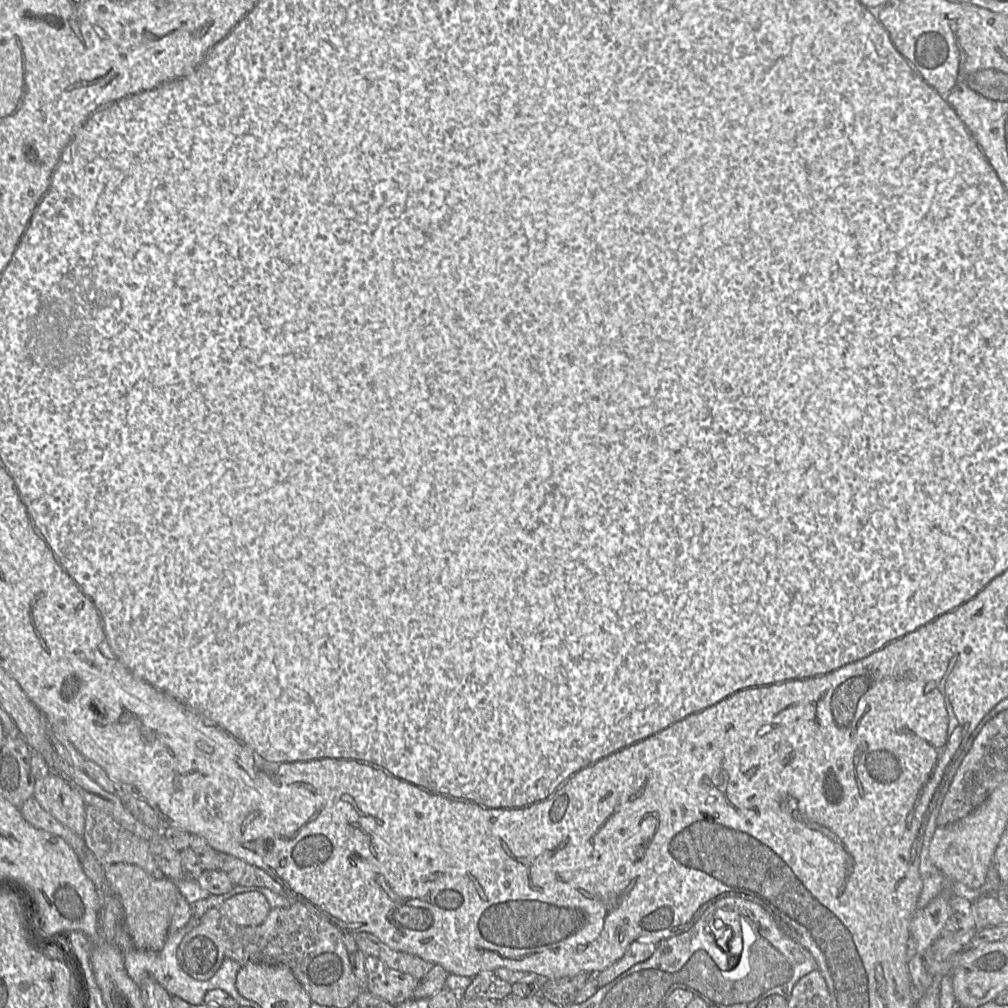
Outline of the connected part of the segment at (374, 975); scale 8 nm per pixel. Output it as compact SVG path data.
M366 956L365 969L367 972L366 990L371 994L392 1005L413 999L413 992L419 983L418 979L388 967L375 956Z

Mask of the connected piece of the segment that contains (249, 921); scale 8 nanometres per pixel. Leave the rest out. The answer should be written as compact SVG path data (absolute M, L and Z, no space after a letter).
M259 892L234 895L219 907L223 916L238 926L258 926L267 918L271 907Z

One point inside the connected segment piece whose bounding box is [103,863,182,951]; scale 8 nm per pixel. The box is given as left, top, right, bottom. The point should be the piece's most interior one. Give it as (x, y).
(149, 903)

